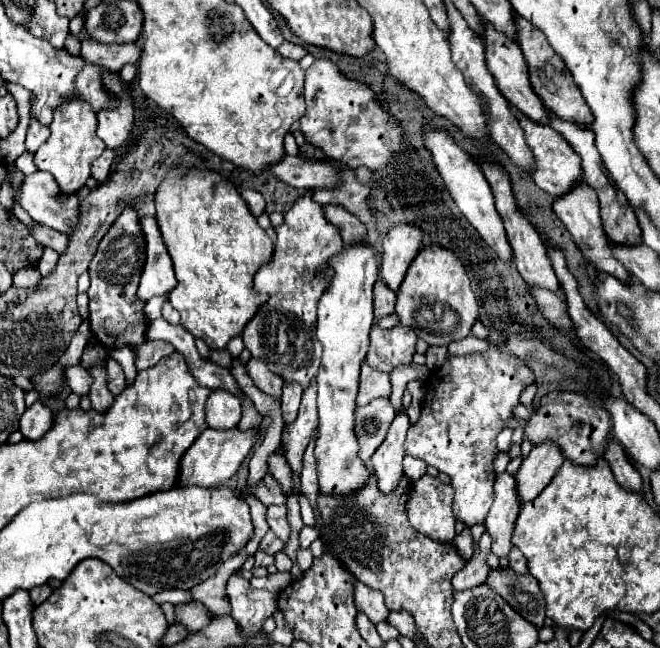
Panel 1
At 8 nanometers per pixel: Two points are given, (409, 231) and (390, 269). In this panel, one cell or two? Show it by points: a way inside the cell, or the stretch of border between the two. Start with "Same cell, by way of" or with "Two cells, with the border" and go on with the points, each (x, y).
Same cell, by way of (391, 249)

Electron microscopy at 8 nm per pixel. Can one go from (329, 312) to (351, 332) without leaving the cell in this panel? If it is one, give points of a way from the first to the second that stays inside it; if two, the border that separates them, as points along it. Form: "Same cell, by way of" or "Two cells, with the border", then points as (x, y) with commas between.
Same cell, by way of (334, 327)

